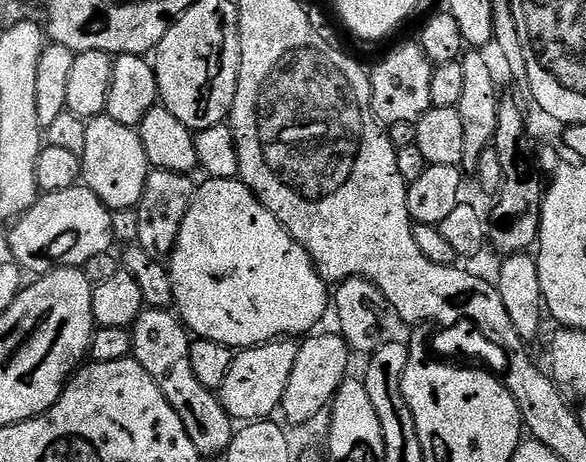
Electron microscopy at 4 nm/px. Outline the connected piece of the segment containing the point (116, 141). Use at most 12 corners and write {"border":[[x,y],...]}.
{"border":[[88,121],[82,181],[109,211],[136,209],[149,172],[133,126]]}

